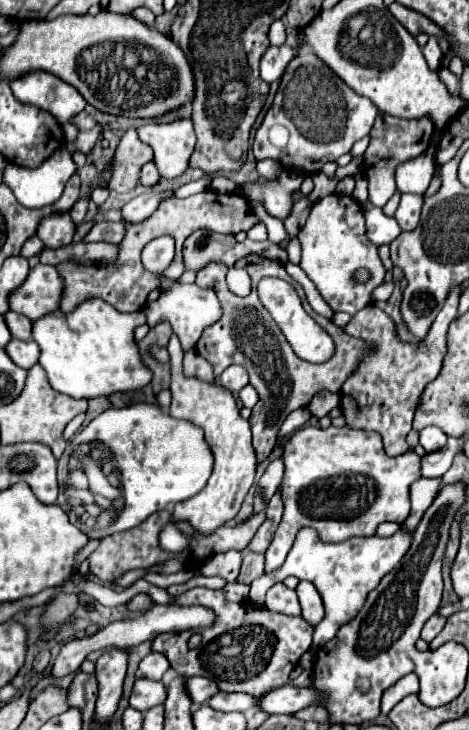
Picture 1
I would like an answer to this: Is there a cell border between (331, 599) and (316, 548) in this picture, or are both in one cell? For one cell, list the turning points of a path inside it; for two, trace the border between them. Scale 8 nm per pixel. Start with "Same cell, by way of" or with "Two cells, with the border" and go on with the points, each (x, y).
Same cell, by way of (322, 574)

